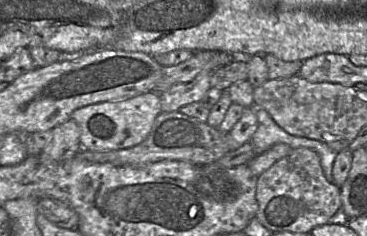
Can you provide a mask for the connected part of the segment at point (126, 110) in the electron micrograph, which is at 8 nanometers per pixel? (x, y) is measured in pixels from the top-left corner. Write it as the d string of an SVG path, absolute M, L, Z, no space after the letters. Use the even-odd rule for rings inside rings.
M148 92L128 99L90 104L75 110L71 118L80 128L80 144L89 151L133 147L147 138L156 117L162 113L160 94Z

